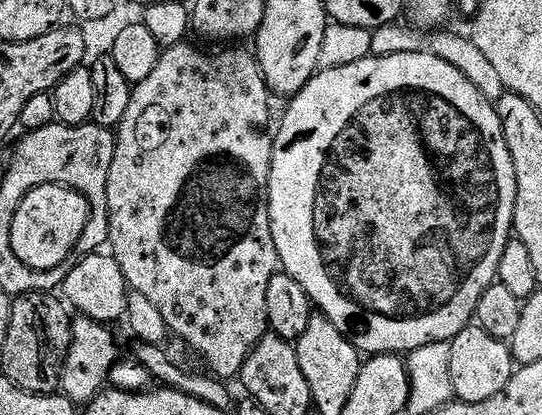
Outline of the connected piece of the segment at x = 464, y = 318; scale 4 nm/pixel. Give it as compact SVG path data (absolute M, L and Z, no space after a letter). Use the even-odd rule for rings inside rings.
M421 49L421 51L397 51L394 55L378 55L377 53L372 57L353 61L351 64L318 70L313 79L307 81L307 85L303 85L299 94L292 96L288 103L289 108L286 109L285 116L281 119L281 128L276 128L273 137L273 168L269 174L269 220L271 221L271 233L275 237L277 257L284 274L290 275L309 294L309 301L314 308L320 314L326 315L331 321L331 325L335 325L335 329L339 329L339 333L343 333L343 337L347 337L347 341L351 341L351 345L366 356L408 353L423 345L448 343L463 328L474 322L479 297L483 297L483 293L496 280L499 257L503 257L503 249L513 235L513 214L515 213L515 193L517 192L515 165L511 161L511 153L507 149L507 141L503 137L503 125L496 106L490 99L483 97L483 93L479 93L479 89L475 89L475 85L471 85L471 81L467 81L467 77L463 77L463 73L459 73L459 69L455 69L455 65L447 65L447 61L429 54L428 50L425 49Z

